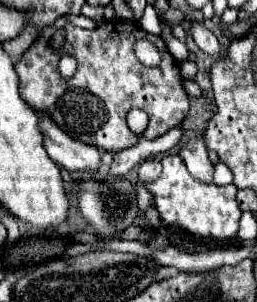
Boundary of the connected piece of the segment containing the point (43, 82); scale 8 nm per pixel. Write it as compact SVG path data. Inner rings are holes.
M60 16L54 24L42 30L38 40L16 64L16 72L20 76L20 96L32 110L36 110L40 116L52 118L52 122L70 138L98 146L112 154L138 144L140 138L154 140L166 134L186 118L190 108L178 62L168 52L162 38L144 32L134 22L120 18L104 20L98 28L84 30L72 26L68 20L64 20L64 16ZM58 28L66 28L66 44L64 48L52 52L48 48L48 40ZM136 38L146 38L156 44L162 54L162 62L156 68L142 66L134 56ZM64 54L76 58L78 62L76 74L72 78L64 78L58 70L60 56ZM132 108L140 108L148 114L148 128L140 136L134 134L126 124L126 114Z

